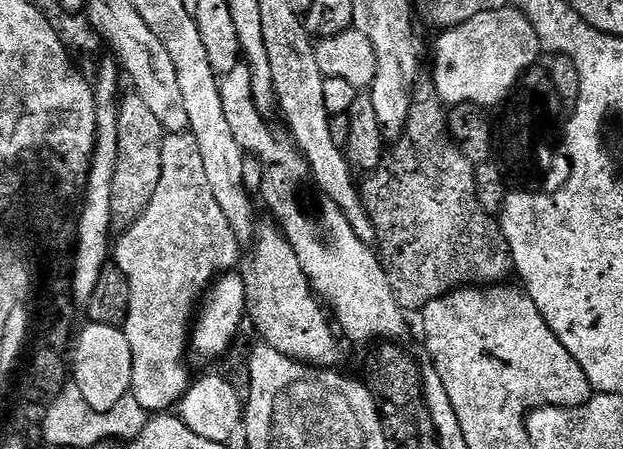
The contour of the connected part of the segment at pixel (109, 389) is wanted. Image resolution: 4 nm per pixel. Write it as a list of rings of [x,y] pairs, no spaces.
[[[90,322],[77,335],[72,358],[72,382],[80,388],[84,400],[97,414],[108,412],[130,394],[132,380],[132,348],[128,348],[125,329]]]

